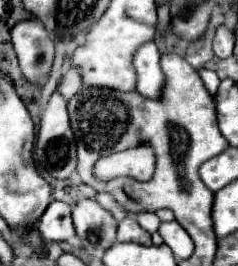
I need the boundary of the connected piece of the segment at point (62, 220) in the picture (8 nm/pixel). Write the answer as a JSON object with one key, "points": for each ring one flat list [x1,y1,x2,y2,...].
{"points":[[53,201,43,217,35,223,45,241,69,241,75,237,71,221,71,205,63,201]]}

